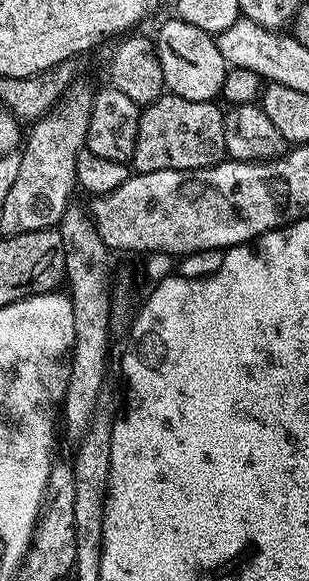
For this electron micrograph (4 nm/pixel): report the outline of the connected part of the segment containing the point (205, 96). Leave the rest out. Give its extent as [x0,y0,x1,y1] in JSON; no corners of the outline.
[154,16,229,102]

